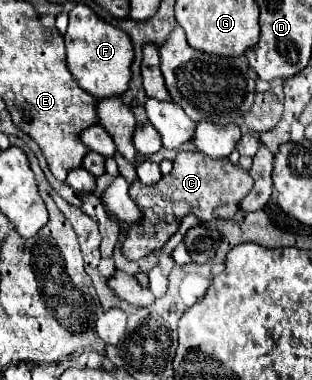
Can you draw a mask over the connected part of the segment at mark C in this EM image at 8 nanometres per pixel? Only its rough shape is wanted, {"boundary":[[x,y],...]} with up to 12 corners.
{"boundary":[[178,152],[156,184],[136,180],[142,218],[122,254],[148,256],[186,214],[232,218],[252,178],[228,158]]}

